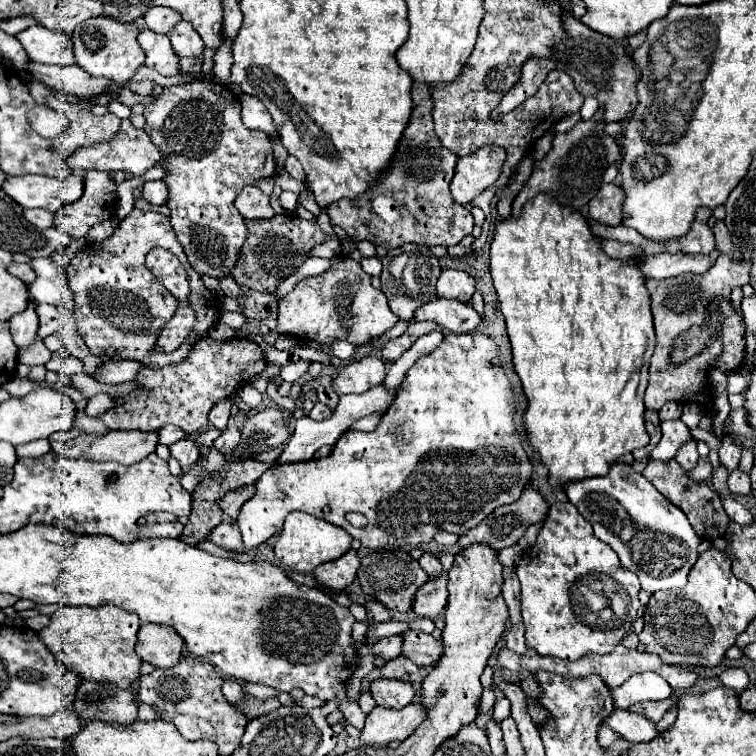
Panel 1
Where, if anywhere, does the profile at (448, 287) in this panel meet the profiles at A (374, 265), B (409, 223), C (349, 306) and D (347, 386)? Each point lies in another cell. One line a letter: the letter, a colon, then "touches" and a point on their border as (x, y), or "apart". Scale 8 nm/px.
A: apart
B: apart
C: apart
D: apart

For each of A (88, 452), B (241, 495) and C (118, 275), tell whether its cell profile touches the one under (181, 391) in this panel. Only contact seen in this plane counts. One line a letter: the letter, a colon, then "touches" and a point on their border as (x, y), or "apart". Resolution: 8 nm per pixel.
A: touches (134, 429)
B: apart
C: touches (166, 365)

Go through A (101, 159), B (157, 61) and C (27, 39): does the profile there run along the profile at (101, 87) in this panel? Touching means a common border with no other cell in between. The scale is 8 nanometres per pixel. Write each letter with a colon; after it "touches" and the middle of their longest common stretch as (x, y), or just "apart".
A: apart
B: apart
C: touches (52, 65)

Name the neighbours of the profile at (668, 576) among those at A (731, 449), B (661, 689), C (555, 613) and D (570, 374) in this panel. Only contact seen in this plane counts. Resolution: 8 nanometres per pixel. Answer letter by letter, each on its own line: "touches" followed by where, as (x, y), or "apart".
A: apart
B: apart
C: touches (605, 543)
D: touches (591, 477)

